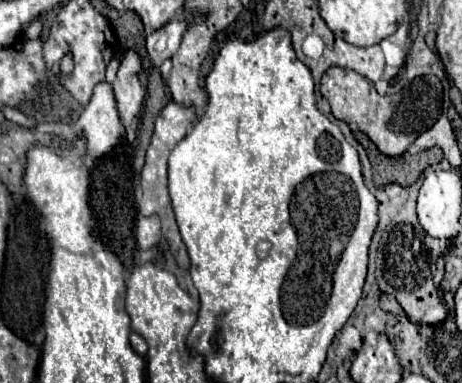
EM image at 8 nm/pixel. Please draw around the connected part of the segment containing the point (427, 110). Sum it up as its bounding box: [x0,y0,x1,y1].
[319,67,443,157]

